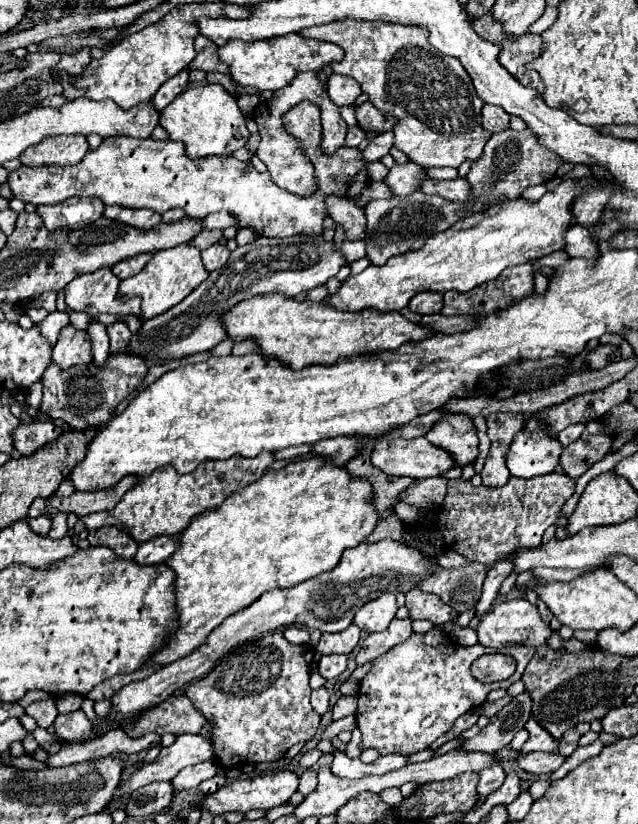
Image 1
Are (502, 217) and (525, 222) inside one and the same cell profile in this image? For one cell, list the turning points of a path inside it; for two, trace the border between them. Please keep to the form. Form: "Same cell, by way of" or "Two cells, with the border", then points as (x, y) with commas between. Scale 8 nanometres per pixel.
Same cell, by way of (513, 221)

